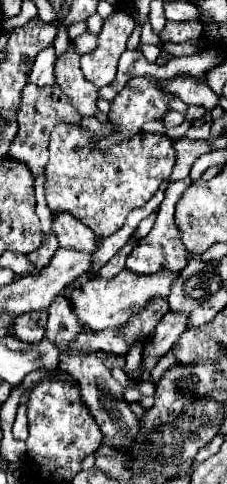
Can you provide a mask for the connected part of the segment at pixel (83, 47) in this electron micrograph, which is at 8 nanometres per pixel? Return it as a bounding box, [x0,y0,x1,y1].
[73,33,97,53]

